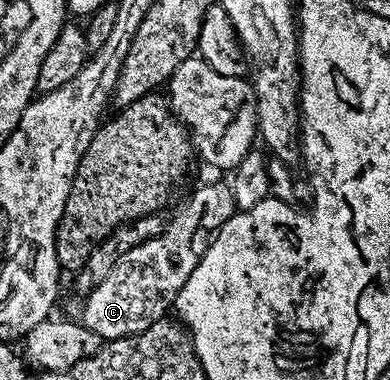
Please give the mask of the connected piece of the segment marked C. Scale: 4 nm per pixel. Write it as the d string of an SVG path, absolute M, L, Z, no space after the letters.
M227 180L198 186L158 236L122 254L118 263L114 263L114 271L86 294L78 314L80 324L110 342L141 333L155 321L165 320L164 312L173 308L178 291L194 275L194 267L213 248L216 232L224 224L227 226L237 211Z

